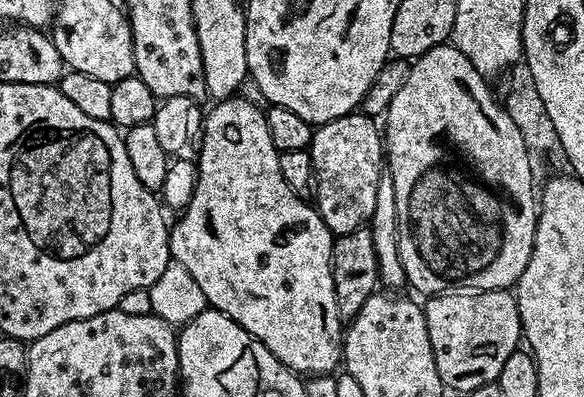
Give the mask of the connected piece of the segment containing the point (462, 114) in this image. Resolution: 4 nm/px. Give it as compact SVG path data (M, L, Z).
M445 42L426 50L421 56L411 61L402 86L398 86L398 94L394 94L394 102L390 102L387 112L382 117L383 143L386 145L386 171L392 176L394 186L394 202L398 206L396 219L396 237L398 238L398 254L404 267L404 279L413 284L423 294L439 294L449 291L450 286L459 286L464 290L492 290L494 288L511 289L520 279L522 270L532 253L532 243L536 233L536 217L538 215L538 192L532 189L534 173L527 157L526 146L522 134L508 115L505 105L492 97L488 89L489 81L474 68L470 58L462 51Z

